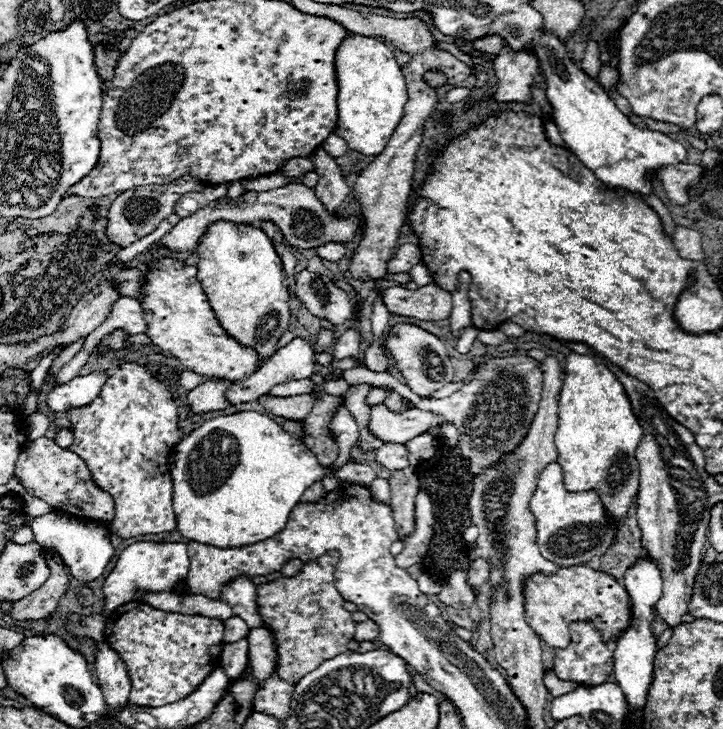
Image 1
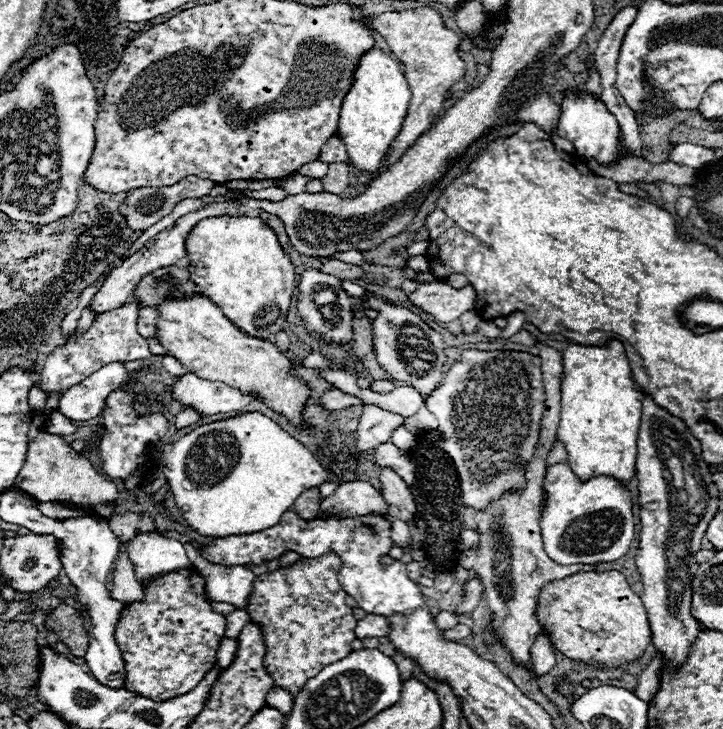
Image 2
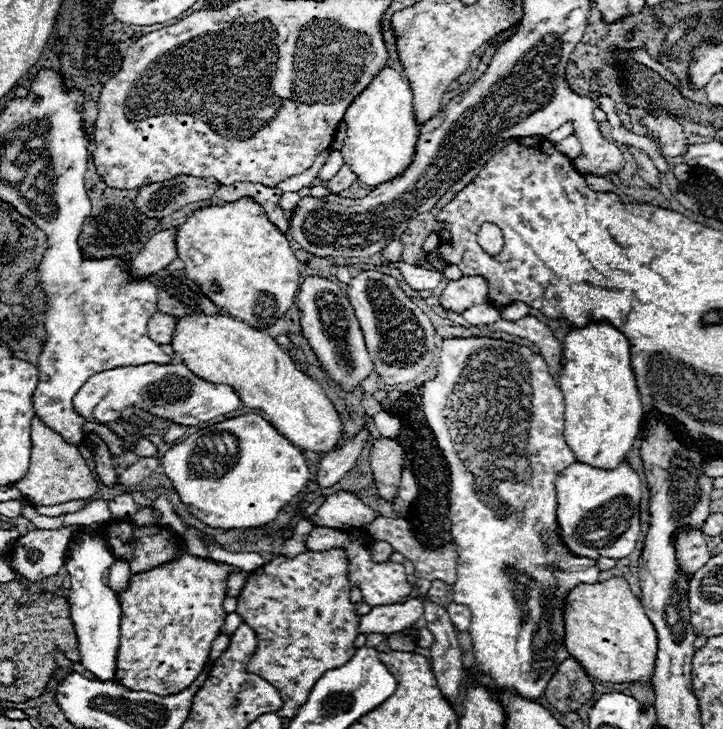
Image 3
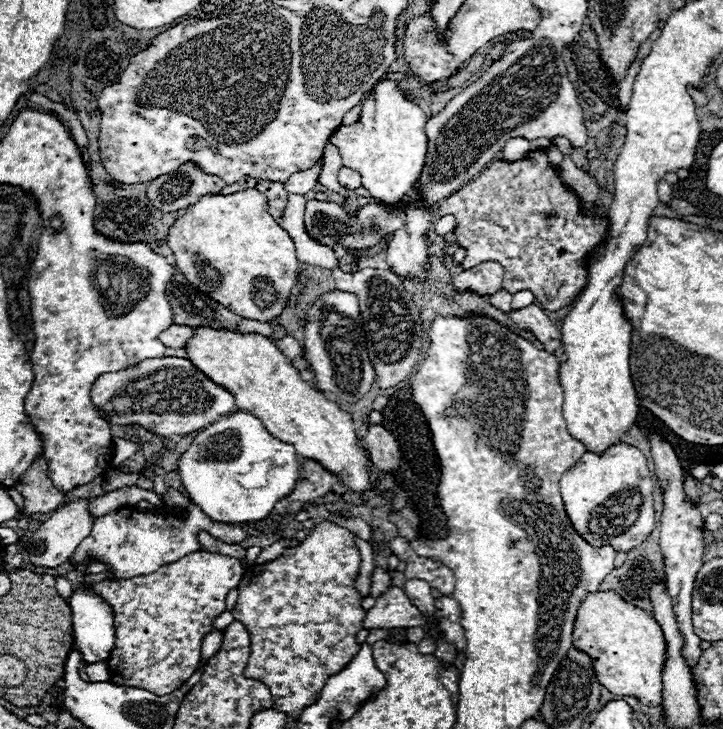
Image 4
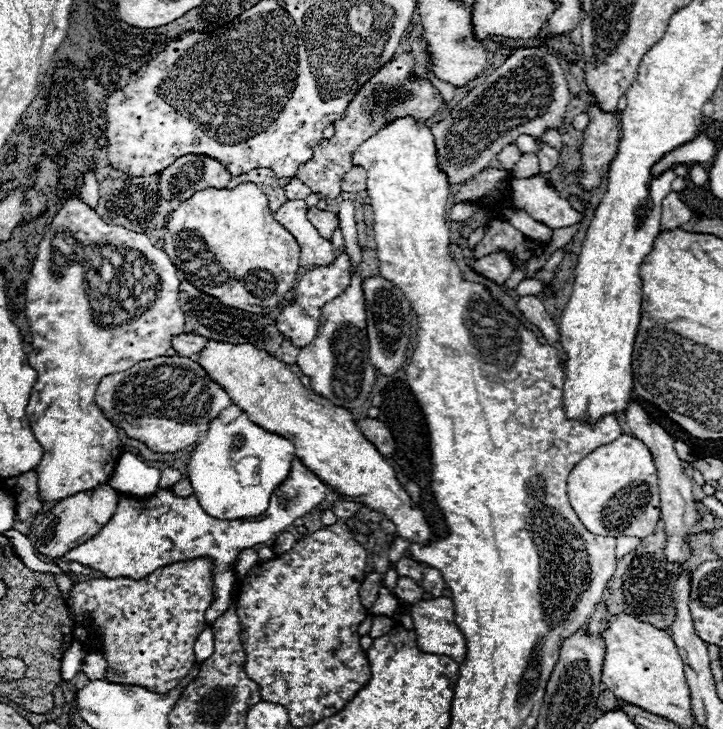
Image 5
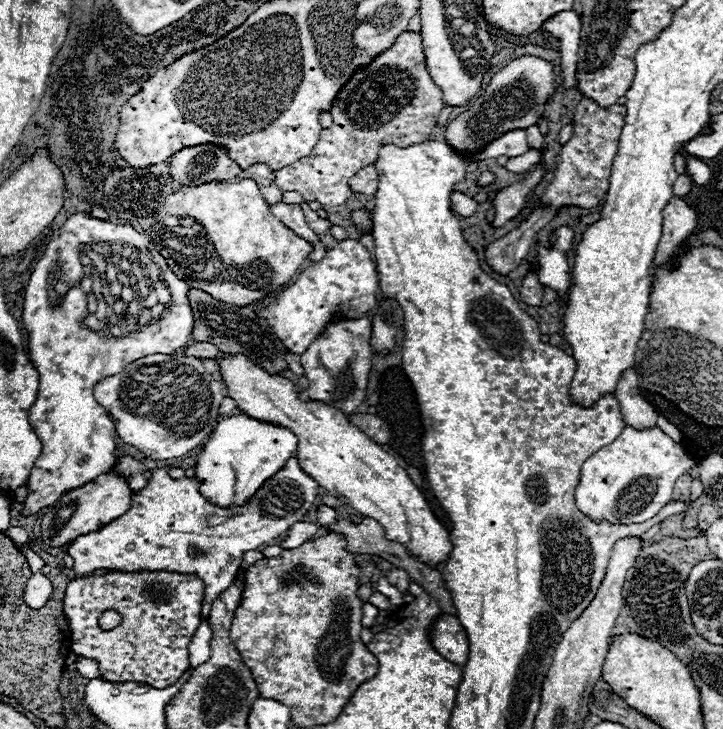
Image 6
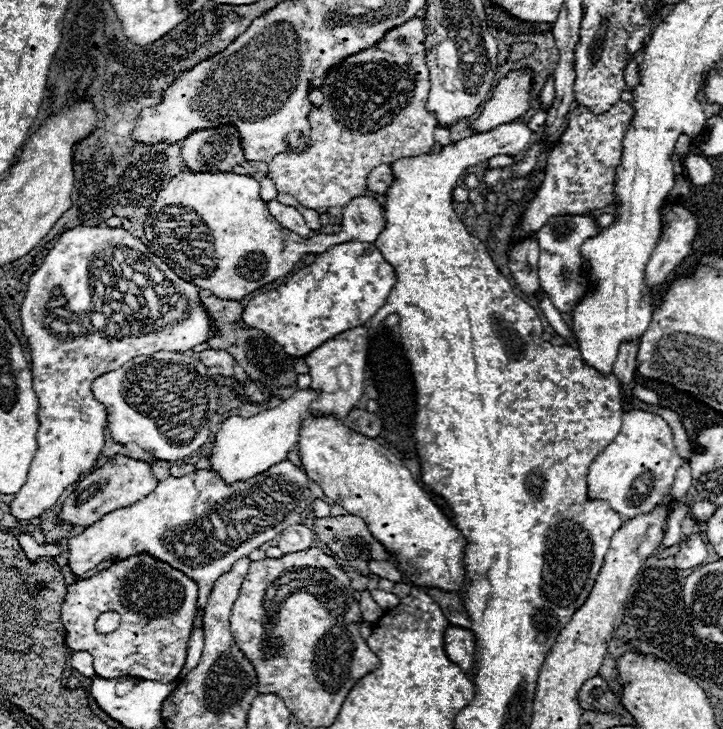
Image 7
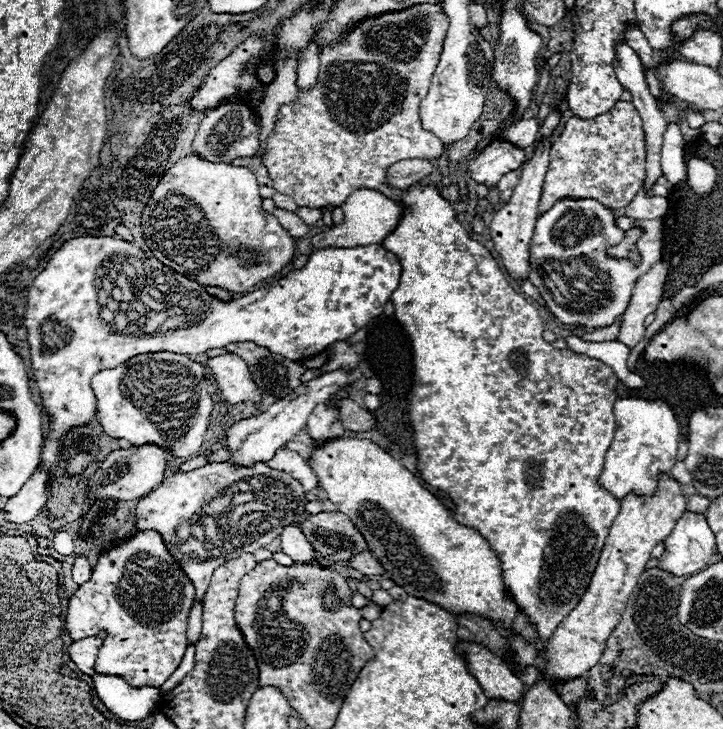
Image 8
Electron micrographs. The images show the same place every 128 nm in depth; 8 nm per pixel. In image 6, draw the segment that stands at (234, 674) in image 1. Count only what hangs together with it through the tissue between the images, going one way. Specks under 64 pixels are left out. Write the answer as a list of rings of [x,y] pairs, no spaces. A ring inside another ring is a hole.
[[[202,620],[202,624],[196,630],[196,636],[192,636],[192,642],[190,642],[190,668],[196,668],[208,660],[210,636],[212,636],[212,632],[210,632],[208,624]]]

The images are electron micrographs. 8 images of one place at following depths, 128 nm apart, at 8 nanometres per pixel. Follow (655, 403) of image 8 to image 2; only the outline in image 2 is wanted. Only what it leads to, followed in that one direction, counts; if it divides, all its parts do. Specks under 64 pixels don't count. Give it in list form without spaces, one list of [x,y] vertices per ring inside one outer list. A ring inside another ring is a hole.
[[[568,464],[550,466],[546,472],[544,488],[548,490],[548,502],[540,520],[542,542],[546,554],[560,564],[598,564],[612,562],[628,554],[630,542],[634,540],[634,516],[632,516],[632,492],[610,476],[594,476],[588,482],[580,480]]]

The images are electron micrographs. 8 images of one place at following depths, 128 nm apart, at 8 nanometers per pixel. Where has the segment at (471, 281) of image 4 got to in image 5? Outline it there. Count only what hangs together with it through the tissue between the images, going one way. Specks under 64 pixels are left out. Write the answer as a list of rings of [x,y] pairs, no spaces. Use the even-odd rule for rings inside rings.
[[[496,250],[474,262],[474,270],[484,274],[486,278],[494,280],[496,284],[504,284],[508,280],[508,276],[512,274],[514,266],[516,266],[516,260],[506,250]]]

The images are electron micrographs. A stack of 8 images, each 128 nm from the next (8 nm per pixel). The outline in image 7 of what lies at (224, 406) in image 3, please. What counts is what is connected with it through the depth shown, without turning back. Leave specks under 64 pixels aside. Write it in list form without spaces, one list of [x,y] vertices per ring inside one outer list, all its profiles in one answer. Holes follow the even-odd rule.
[[[156,352],[150,356],[132,358],[118,370],[98,376],[92,382],[92,392],[94,392],[96,400],[106,406],[108,434],[114,442],[118,442],[118,444],[136,442],[142,450],[150,452],[154,458],[168,460],[168,462],[182,460],[206,444],[206,440],[210,436],[208,420],[216,412],[216,404],[218,404],[216,380],[212,376],[208,376],[208,368],[194,356],[186,356],[180,352],[176,352],[176,354]]]

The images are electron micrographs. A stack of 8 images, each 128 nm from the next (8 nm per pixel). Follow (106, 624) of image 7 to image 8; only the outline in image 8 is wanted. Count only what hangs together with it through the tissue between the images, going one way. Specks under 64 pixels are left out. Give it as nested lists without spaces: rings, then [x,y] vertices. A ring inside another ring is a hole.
[[[103,630],[97,636],[90,636],[90,638],[82,638],[82,640],[72,642],[72,646],[68,648],[68,654],[70,654],[70,660],[80,668],[80,672],[84,672],[84,674],[96,672],[94,662],[96,662],[98,650],[100,650],[106,636],[106,631]]]

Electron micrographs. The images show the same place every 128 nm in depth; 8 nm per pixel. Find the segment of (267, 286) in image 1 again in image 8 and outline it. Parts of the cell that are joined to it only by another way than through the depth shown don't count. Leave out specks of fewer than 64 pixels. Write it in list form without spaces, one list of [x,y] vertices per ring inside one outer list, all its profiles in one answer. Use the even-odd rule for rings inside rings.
[[[196,154],[180,158],[164,174],[154,188],[142,212],[142,232],[146,246],[164,266],[200,284],[220,286],[230,292],[246,292],[250,286],[274,276],[294,258],[294,238],[280,226],[280,222],[262,210],[256,176],[246,166],[232,166],[226,162],[208,162]],[[356,190],[352,192],[346,202],[342,204],[344,210],[344,220],[332,228],[328,228],[326,232],[318,234],[312,238],[312,244],[316,248],[354,248],[354,246],[368,246],[368,244],[380,244],[396,226],[398,220],[402,216],[402,204],[390,200],[388,196],[384,196],[378,190]]]

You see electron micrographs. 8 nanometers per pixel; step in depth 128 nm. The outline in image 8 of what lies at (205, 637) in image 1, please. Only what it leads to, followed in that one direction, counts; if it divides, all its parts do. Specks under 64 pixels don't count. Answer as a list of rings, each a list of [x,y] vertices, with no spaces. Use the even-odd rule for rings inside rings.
[[[142,530],[120,540],[98,556],[90,580],[68,604],[66,630],[70,638],[86,638],[106,630],[96,672],[120,676],[130,686],[160,688],[182,662],[188,648],[186,618],[194,602],[194,586],[168,552],[162,534]]]

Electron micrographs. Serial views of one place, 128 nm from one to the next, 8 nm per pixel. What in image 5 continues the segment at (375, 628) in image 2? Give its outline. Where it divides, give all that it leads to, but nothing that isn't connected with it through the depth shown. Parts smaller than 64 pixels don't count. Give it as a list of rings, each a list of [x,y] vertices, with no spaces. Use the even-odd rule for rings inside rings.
[[[382,586],[380,590],[378,590],[378,598],[376,598],[376,602],[372,604],[372,608],[370,608],[370,612],[374,614],[374,616],[392,616],[394,614],[394,610],[398,608],[398,600]],[[442,596],[412,604],[412,622],[420,650],[444,654],[458,664],[464,662],[466,640],[454,622],[452,598]]]

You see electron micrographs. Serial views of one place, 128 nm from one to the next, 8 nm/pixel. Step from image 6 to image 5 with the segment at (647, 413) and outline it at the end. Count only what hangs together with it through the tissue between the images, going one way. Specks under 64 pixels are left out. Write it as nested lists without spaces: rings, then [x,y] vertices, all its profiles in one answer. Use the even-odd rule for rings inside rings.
[[[632,392],[632,398],[626,406],[626,424],[630,426],[632,434],[640,440],[644,440],[644,444],[650,446],[650,450],[654,452],[652,456],[656,458],[656,466],[658,466],[658,474],[660,474],[660,498],[662,498],[662,522],[664,522],[664,528],[668,530],[668,546],[666,546],[666,552],[668,552],[668,558],[676,560],[676,562],[682,562],[690,556],[690,550],[688,546],[684,544],[684,536],[690,534],[690,528],[700,520],[698,512],[696,512],[696,500],[692,496],[692,480],[684,474],[684,466],[682,466],[682,460],[676,456],[676,450],[674,450],[674,440],[672,436],[658,424],[654,422],[646,410],[638,404],[638,396],[636,392]]]

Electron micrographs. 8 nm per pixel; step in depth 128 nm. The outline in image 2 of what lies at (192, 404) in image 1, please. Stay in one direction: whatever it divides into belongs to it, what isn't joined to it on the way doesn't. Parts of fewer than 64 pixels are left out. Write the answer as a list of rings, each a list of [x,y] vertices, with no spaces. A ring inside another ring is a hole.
[[[182,408],[180,414],[178,414],[176,420],[174,420],[174,426],[176,426],[176,428],[186,428],[186,426],[190,426],[190,424],[196,424],[198,420],[200,420],[200,414],[196,414],[194,410]]]

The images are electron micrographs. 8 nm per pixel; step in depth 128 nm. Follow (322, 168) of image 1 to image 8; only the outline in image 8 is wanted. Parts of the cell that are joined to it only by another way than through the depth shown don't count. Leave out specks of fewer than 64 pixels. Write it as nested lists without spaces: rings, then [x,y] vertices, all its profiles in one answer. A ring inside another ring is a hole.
[[[404,160],[404,162],[398,162],[396,166],[392,166],[392,170],[388,170],[386,184],[406,190],[408,186],[430,176],[432,172],[434,172],[434,166],[428,160]]]

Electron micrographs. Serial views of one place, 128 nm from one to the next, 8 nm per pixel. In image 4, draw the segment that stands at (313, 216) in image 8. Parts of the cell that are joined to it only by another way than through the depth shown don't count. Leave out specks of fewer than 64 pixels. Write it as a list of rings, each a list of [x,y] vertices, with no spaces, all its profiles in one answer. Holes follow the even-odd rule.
[[[308,200],[306,202],[304,224],[306,224],[308,234],[312,234],[312,238],[316,238],[316,242],[320,242],[324,246],[332,246],[332,248],[336,244],[344,244],[348,248],[348,252],[352,252],[352,250],[366,250],[366,248],[378,244],[388,234],[392,234],[392,230],[398,230],[404,224],[404,214],[402,214],[402,210],[388,210],[386,206],[372,202],[372,204],[366,204],[352,218],[346,212],[346,208],[336,204],[336,202]]]

